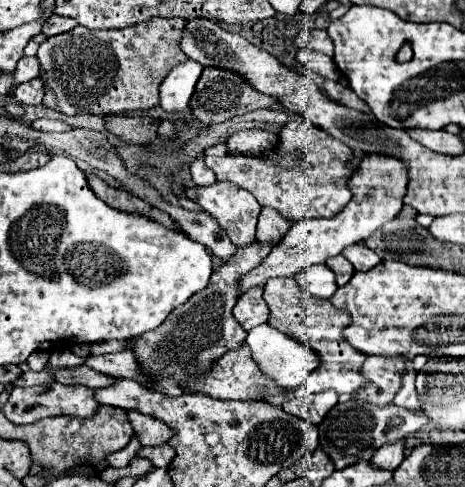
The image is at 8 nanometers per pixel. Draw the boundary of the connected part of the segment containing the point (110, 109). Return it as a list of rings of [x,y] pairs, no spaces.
[[[153,19],[125,29],[91,31],[75,27],[41,43],[37,59],[45,83],[43,103],[65,115],[121,115],[159,105],[159,85],[167,73],[187,61],[179,43],[183,19]]]

